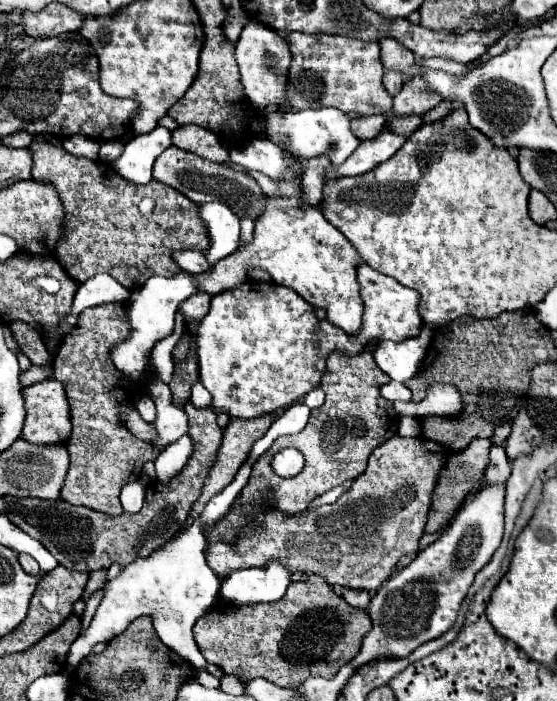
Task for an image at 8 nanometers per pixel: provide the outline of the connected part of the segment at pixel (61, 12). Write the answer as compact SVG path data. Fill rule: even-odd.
M48 4L42 12L24 12L22 24L28 36L58 36L64 32L76 32L82 26L84 18L78 12L72 12L64 4Z

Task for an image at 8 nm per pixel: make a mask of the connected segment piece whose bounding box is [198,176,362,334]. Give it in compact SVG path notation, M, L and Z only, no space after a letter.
M300 176L278 180L278 188L280 196L268 196L264 212L256 218L254 242L234 256L220 260L212 270L198 274L198 284L202 284L198 290L216 296L246 282L246 270L260 266L270 272L276 284L296 290L314 308L328 310L326 318L334 326L348 334L356 334L362 326L362 298L356 282L358 252L346 236L324 218L320 206L302 204Z

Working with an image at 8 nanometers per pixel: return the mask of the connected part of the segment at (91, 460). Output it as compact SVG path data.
M124 304L86 308L78 318L78 326L62 338L52 366L52 376L64 384L72 410L72 434L66 442L70 452L70 470L62 486L62 500L110 516L122 514L118 500L122 486L136 482L142 474L144 462L156 460L160 454L152 444L134 438L120 418L122 402L132 402L136 398L136 386L132 386L132 382L112 366L110 350L128 334L130 326L126 322Z

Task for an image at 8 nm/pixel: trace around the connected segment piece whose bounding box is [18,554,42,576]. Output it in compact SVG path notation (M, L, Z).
M20 554L20 564L22 564L22 568L28 572L28 574L32 574L32 576L40 576L42 572L40 572L40 566L38 566L38 562L34 562L32 560L32 556L28 556L28 554Z

